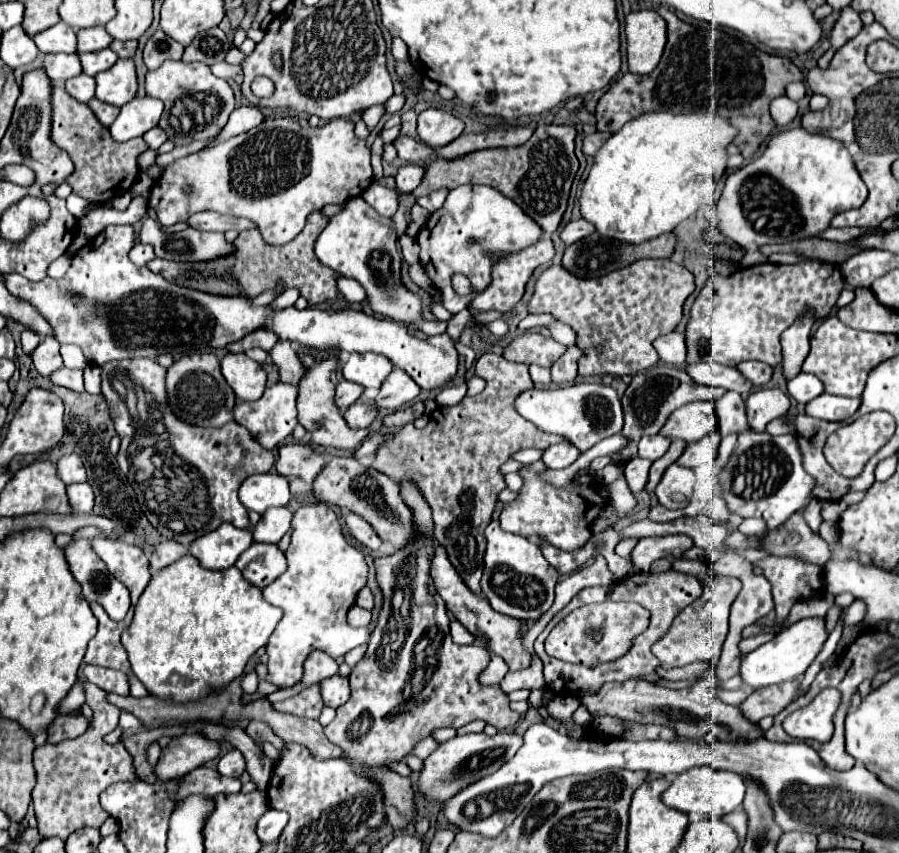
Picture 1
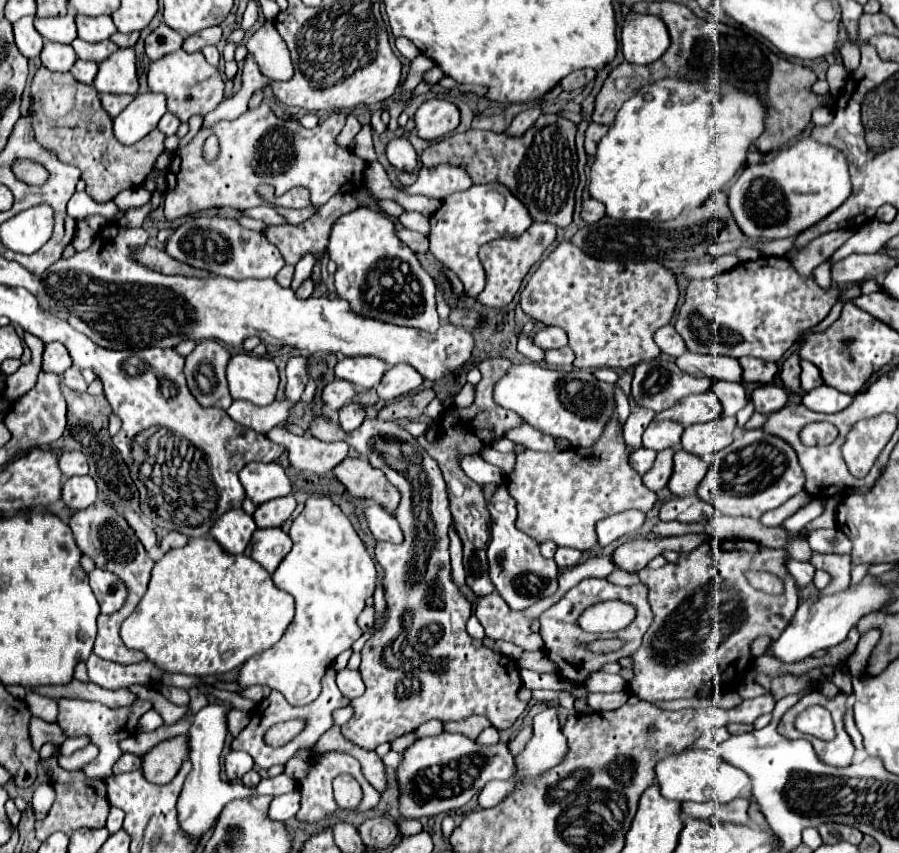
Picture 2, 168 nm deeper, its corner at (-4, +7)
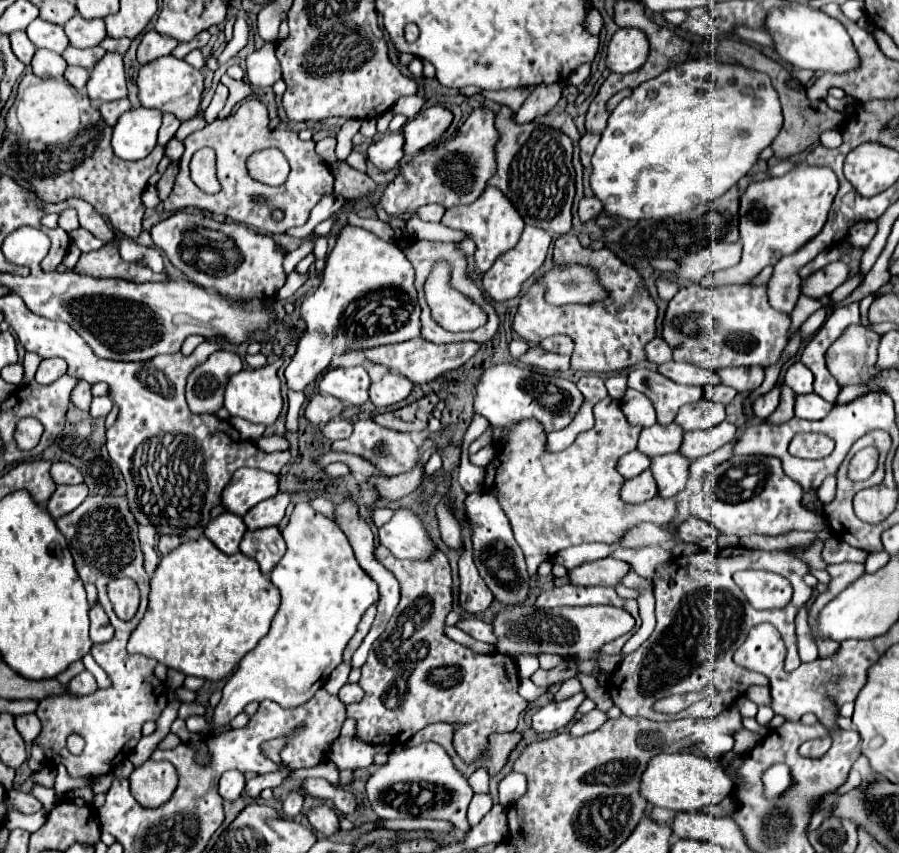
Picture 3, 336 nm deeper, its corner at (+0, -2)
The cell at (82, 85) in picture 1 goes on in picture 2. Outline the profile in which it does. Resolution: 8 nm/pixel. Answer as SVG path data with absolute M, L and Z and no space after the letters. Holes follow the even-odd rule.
M77 59L75 65L71 67L71 75L77 81L81 81L81 83L91 85L93 79L95 79L95 75L97 75L97 63L95 61L81 61L81 59Z

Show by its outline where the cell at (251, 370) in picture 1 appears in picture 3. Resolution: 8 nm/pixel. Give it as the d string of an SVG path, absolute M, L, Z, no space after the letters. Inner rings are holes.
M267 364L259 370L243 368L243 372L237 372L229 378L227 390L225 390L225 408L231 416L241 416L253 424L273 424L283 408L283 398L279 390L279 378L277 378L279 364Z

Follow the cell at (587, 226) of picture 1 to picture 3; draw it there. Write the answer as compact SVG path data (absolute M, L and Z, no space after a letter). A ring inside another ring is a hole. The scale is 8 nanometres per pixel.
M595 196L591 198L583 198L579 202L579 220L581 222L589 222L589 220L595 220L599 214L601 214L603 206L599 204L599 200Z

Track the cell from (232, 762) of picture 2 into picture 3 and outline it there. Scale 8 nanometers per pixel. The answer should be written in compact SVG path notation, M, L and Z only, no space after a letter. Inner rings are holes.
M229 770L221 776L221 782L219 782L219 794L225 798L225 800L237 800L241 796L245 788L245 774L239 772L239 770Z

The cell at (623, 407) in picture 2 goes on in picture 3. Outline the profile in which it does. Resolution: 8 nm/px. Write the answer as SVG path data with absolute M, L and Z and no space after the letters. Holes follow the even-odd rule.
M617 374L617 376L611 376L611 378L607 378L605 382L607 382L607 390L609 390L609 396L611 398L623 398L623 394L625 394L625 390L627 390L627 382L625 382L627 378L623 376L623 374Z

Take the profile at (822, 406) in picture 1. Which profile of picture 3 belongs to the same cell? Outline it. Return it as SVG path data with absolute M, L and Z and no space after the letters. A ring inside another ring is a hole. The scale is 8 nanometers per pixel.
M803 394L795 398L795 416L807 420L823 420L833 410L833 404L817 394Z

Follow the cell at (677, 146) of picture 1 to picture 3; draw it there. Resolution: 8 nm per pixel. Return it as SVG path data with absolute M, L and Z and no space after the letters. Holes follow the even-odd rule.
M715 58L683 62L683 64L667 70L667 72L663 72L661 76L651 78L651 80L643 82L641 86L637 86L633 90L633 94L629 98L621 100L621 104L611 112L609 124L607 124L605 132L601 134L601 142L597 144L597 150L593 154L591 190L603 202L603 212L613 216L613 218L619 218L619 220L659 220L659 218L683 214L687 210L697 208L699 204L707 204L715 198L723 196L731 186L735 186L751 170L759 152L763 148L767 148L773 142L773 138L779 134L781 124L783 124L783 116L781 116L779 96L777 96L775 88L771 86L771 80L769 80L767 74L747 70L743 66L725 66L725 64L719 64Z

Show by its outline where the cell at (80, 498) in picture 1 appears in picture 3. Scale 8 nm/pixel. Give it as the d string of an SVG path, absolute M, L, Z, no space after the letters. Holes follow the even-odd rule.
M77 484L77 486L57 486L55 494L51 496L49 504L47 504L47 512L57 520L69 512L73 512L79 504L83 504L83 500L87 498L87 486L85 484Z

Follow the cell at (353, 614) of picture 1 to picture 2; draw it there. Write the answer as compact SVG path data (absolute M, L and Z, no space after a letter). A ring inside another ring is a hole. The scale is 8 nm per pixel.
M367 605L367 607L363 609L363 613L359 615L357 623L359 623L361 631L367 631L367 629L371 629L371 627L373 627L373 623L375 623L375 609L373 609L371 605Z

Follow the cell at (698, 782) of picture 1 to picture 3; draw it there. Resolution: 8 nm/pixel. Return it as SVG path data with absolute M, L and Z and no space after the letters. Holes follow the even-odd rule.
M691 752L657 754L649 760L641 776L641 794L649 804L669 808L675 812L697 812L705 806L715 806L733 792L733 780L711 758L695 756Z

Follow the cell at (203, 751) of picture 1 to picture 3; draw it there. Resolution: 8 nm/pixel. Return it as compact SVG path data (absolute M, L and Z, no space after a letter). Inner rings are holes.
M149 758L145 764L135 768L129 778L131 794L143 806L155 808L165 804L177 788L177 772L175 766L167 760L157 762Z

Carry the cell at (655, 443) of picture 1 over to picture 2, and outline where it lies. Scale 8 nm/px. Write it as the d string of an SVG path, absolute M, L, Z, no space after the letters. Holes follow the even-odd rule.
M653 421L643 433L643 447L653 451L663 451L669 447L679 447L683 427L673 421Z

